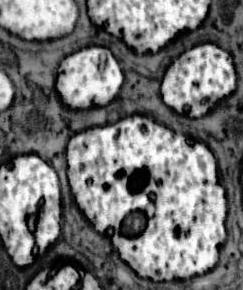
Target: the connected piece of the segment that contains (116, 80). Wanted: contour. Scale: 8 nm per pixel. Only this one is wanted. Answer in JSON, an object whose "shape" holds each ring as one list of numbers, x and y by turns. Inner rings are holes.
{"shape":[[93,45,93,47,79,49,79,51,67,55,59,65,57,93,63,101,63,105,73,111,109,105,117,97,121,85,123,85,123,71,107,47]]}

